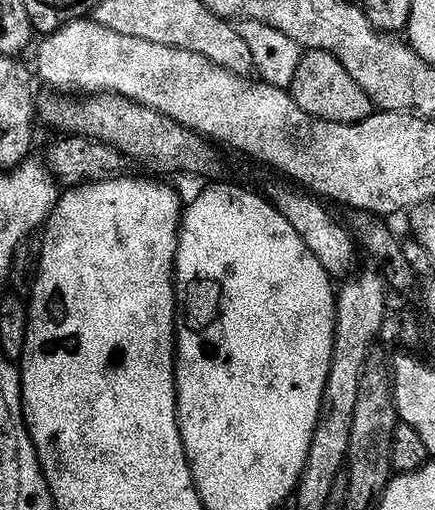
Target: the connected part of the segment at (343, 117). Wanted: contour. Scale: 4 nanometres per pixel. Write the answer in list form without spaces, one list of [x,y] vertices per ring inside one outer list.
[[[308,50],[301,55],[290,81],[290,95],[305,114],[313,116],[315,120],[325,120],[331,124],[357,124],[374,111],[370,98],[364,93],[362,86],[358,86],[358,82],[354,82],[350,74],[346,74],[346,66],[342,66],[338,58],[325,52]]]

